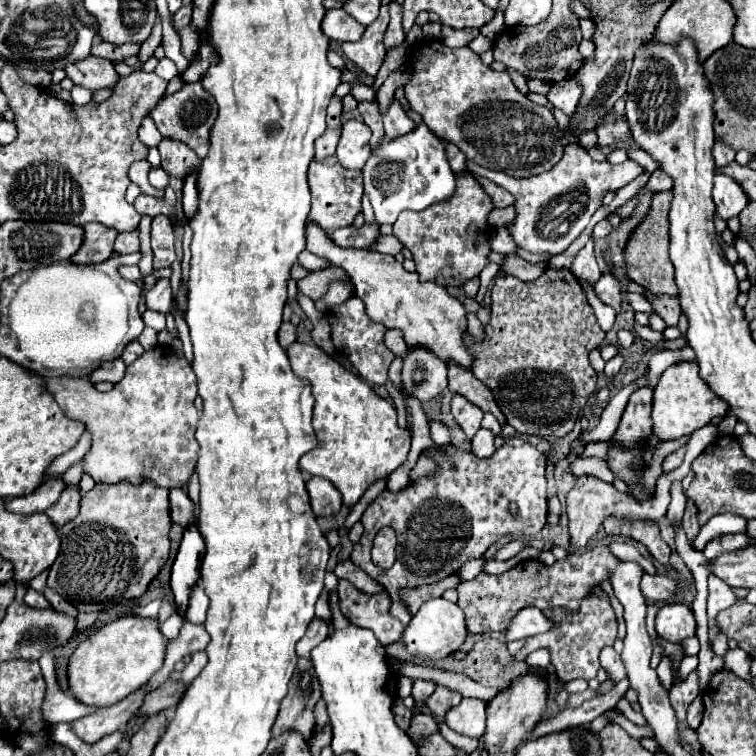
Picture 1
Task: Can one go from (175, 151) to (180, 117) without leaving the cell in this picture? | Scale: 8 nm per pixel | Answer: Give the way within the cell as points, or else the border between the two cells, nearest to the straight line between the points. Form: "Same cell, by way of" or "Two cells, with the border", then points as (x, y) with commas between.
Two cells, with the border (162, 137), (169, 137), (173, 140), (180, 140), (189, 148), (192, 148), (193, 152), (202, 161)

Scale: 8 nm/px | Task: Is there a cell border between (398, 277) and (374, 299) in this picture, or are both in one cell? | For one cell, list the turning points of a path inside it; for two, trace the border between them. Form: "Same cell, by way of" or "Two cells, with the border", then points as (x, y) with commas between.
Same cell, by way of (381, 279)

